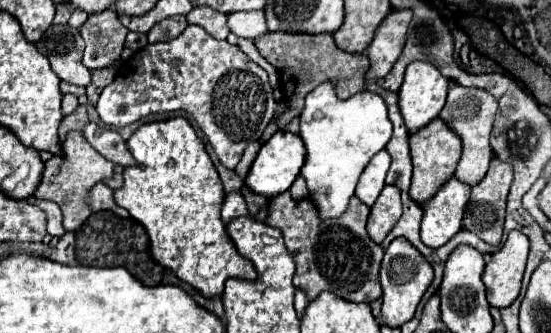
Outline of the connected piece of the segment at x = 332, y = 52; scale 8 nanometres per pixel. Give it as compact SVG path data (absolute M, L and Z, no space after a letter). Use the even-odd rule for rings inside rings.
M267 33L253 39L257 51L279 71L281 75L281 93L283 101L279 107L283 107L283 113L277 117L279 129L283 129L293 117L299 117L303 111L305 95L315 89L319 83L331 81L335 85L337 97L347 99L359 91L365 89L365 73L369 69L369 59L365 53L347 53L339 49L333 41L333 35L321 33L321 35L309 35L309 33Z

